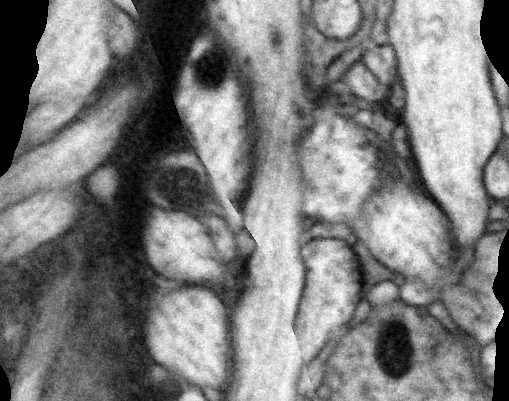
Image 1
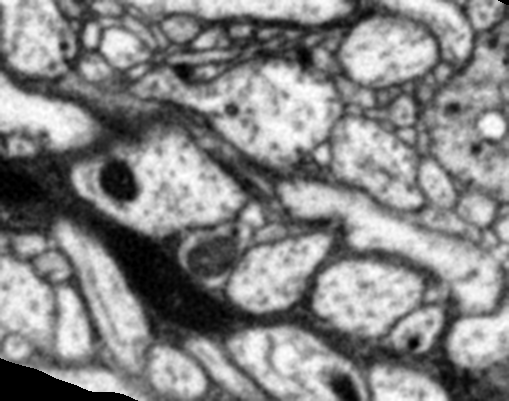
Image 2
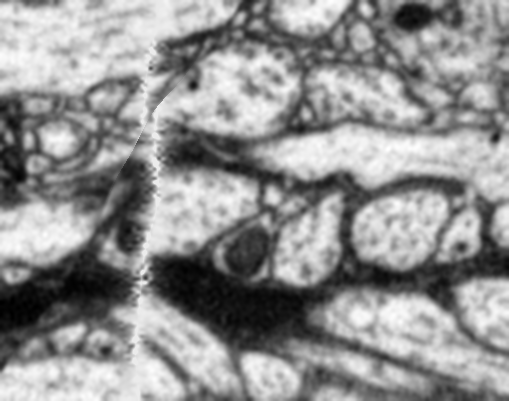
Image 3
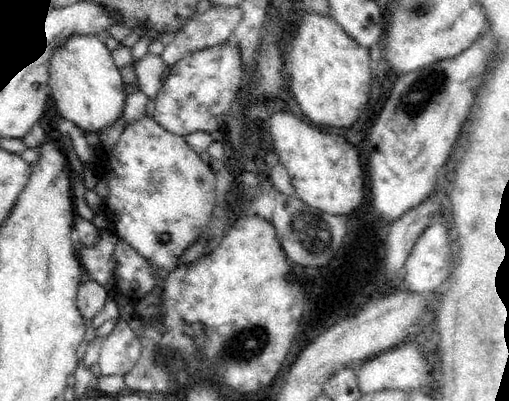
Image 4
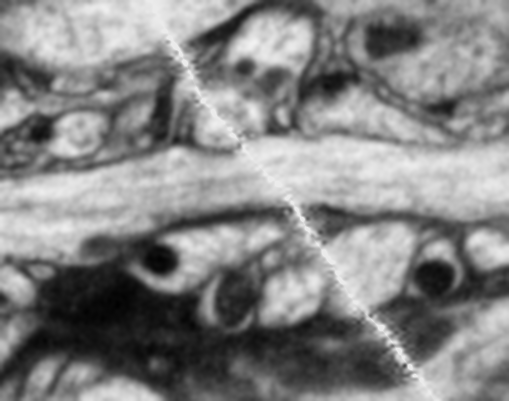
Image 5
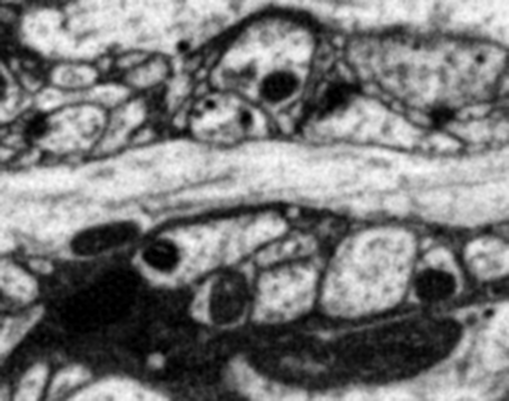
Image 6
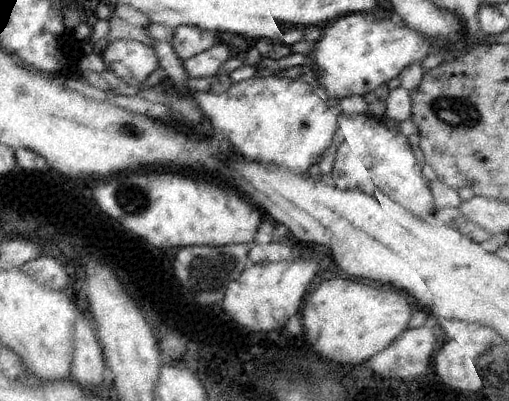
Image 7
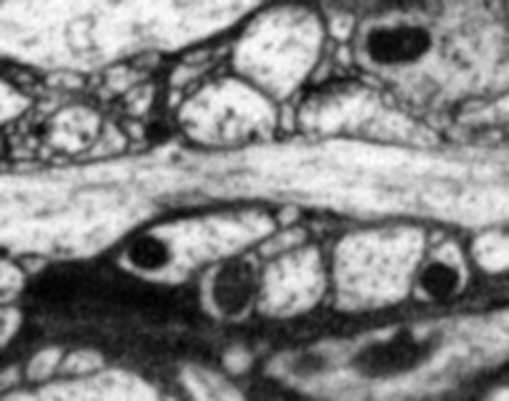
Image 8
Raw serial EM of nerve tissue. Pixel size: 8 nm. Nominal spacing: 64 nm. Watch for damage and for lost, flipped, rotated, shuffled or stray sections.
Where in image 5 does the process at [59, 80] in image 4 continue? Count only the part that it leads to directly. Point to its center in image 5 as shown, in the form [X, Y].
[271, 52]

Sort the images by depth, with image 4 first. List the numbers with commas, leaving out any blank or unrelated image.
4, 2, 3, 7, 1, 8, 5, 6

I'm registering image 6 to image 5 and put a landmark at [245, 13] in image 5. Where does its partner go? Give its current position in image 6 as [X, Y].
[248, 18]

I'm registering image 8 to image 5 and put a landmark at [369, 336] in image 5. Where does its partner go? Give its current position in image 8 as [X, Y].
[363, 332]

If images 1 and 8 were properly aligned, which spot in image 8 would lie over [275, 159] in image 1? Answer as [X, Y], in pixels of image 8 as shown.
[224, 176]

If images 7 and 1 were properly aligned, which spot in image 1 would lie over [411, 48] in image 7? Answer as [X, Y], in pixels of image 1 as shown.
[440, 286]

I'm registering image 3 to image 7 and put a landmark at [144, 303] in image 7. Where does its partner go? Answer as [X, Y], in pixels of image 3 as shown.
[201, 314]

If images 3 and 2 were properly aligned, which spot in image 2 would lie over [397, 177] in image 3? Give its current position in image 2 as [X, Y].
[377, 253]

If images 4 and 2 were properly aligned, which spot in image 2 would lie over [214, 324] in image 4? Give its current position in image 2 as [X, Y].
[137, 143]

